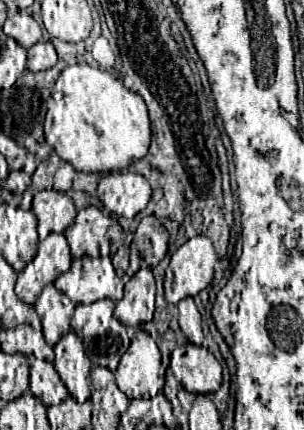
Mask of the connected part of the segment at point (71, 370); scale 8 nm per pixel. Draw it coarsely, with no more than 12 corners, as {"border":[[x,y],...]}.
{"border":[[74,332],[54,346],[54,368],[74,400],[90,398],[90,360]]}

